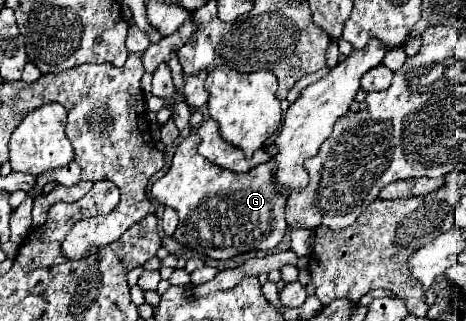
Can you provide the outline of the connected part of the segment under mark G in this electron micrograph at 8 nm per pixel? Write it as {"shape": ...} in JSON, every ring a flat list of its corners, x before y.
{"shape":[[197,133,181,139,181,143,175,147,169,171,151,187,153,199,165,207,173,207,179,215,179,225,173,235,175,241,211,259,229,259,237,253,247,253,253,249,275,249,287,229,287,197,279,197,275,185,271,183,275,161,271,159,261,163,247,173,233,173,201,157,197,153,199,141,201,139]]}

